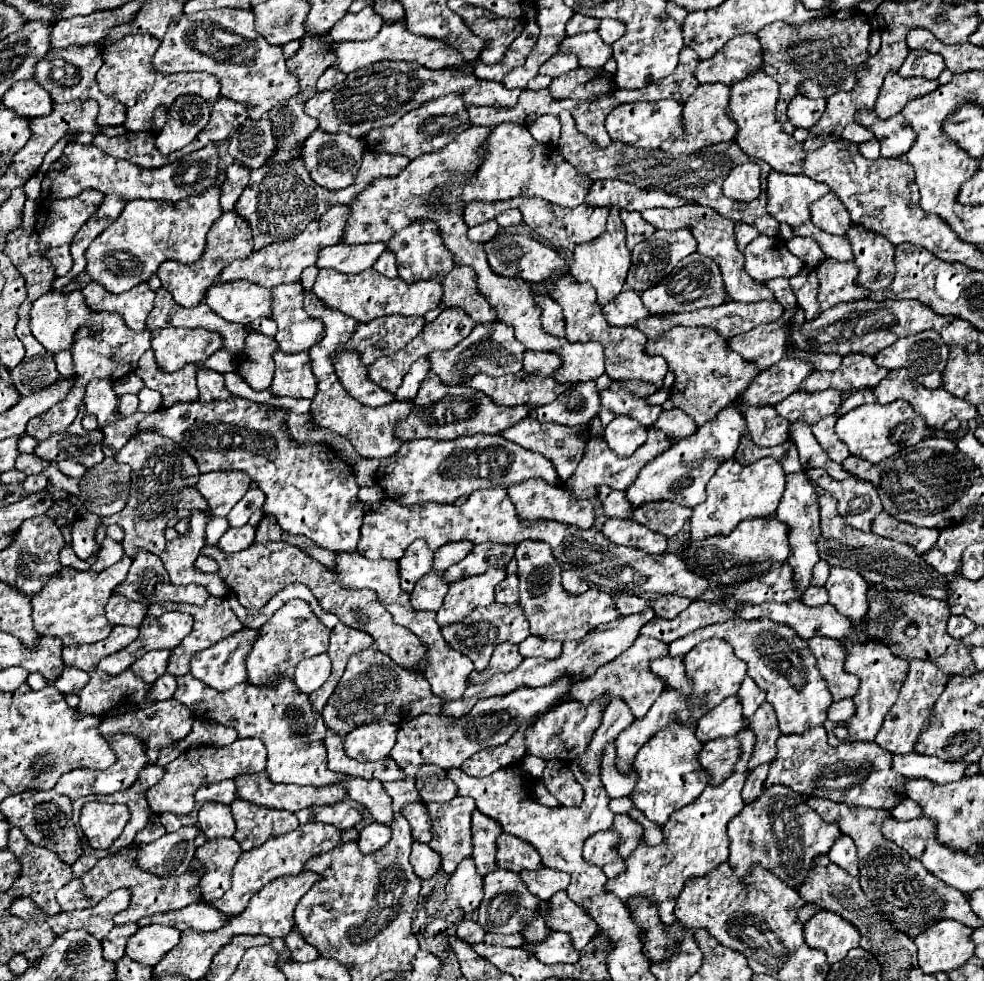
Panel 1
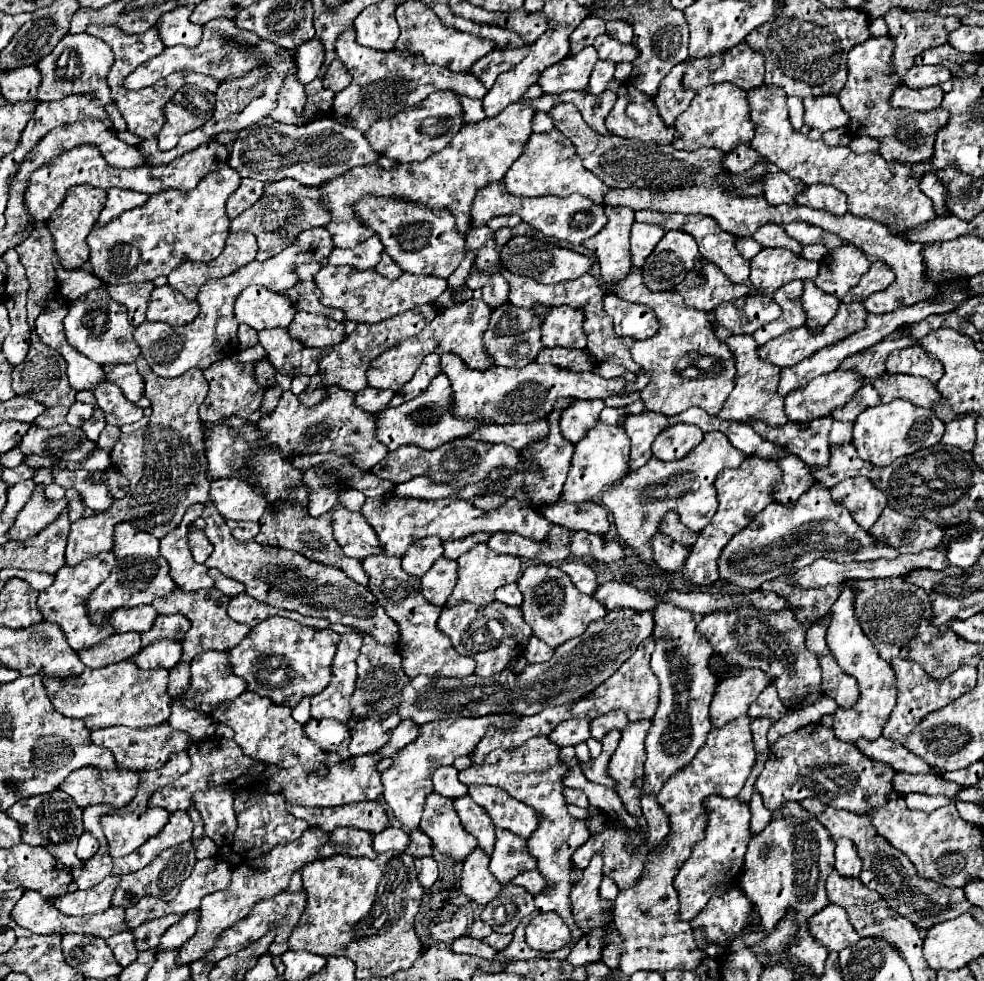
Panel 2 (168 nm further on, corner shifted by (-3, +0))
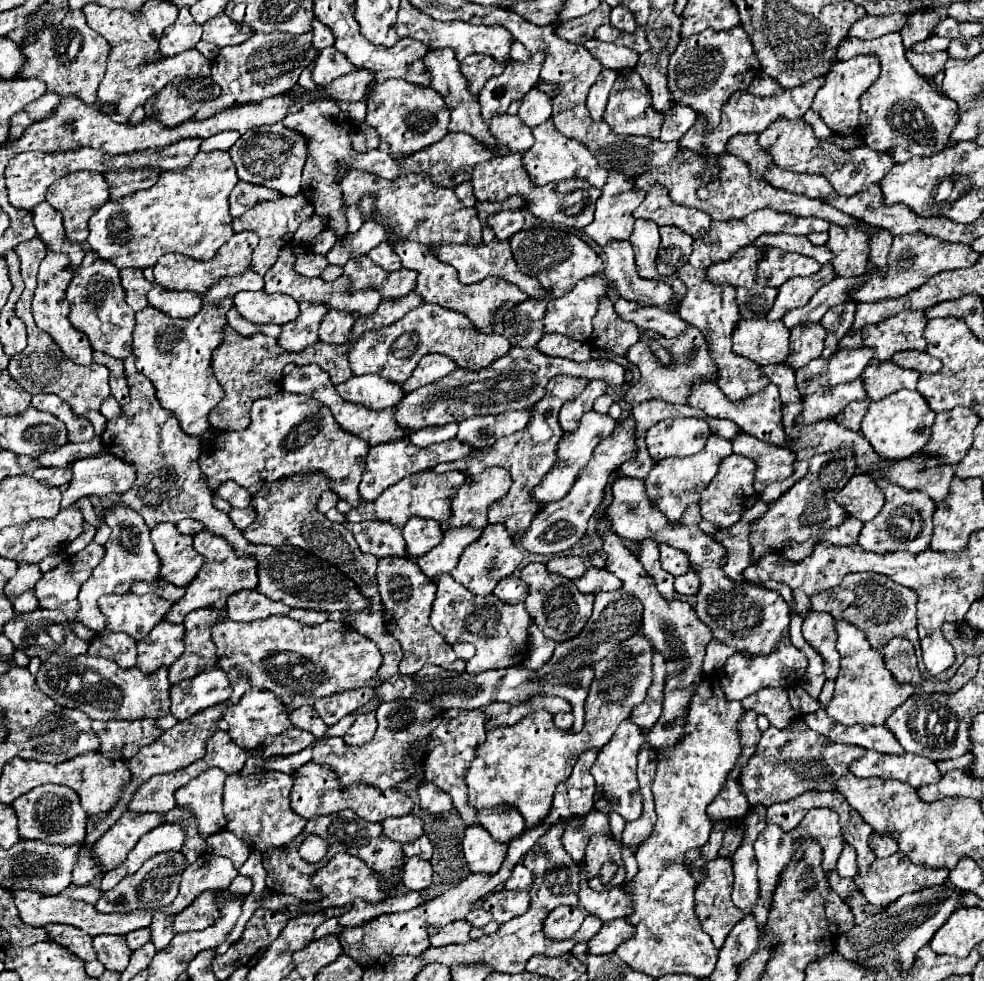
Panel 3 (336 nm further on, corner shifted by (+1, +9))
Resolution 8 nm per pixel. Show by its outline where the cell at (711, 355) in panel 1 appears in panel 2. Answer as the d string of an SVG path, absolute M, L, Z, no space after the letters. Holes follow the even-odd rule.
M631 272L621 280L613 292L635 304L645 304L655 310L659 320L659 330L653 338L635 342L631 348L633 360L643 368L653 372L651 382L641 390L641 400L647 410L661 412L665 416L675 416L687 408L703 408L709 416L717 416L725 398L731 394L735 384L735 362L733 352L719 342L713 322L705 312L687 308L681 296L669 292L651 292L643 286L641 274Z

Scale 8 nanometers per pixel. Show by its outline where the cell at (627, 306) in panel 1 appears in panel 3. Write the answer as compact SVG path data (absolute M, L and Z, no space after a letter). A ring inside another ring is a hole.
M619 299L615 303L615 311L619 313L621 319L635 323L641 331L653 331L657 335L663 335L665 339L673 339L685 331L685 321L679 319L675 313L667 313L657 307L643 307L635 301L625 301Z

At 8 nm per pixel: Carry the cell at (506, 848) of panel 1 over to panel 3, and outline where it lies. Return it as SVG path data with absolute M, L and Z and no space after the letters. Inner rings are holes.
M501 805L491 809L477 811L477 823L483 825L497 841L509 843L513 837L519 837L525 831L525 821L517 809L501 809Z

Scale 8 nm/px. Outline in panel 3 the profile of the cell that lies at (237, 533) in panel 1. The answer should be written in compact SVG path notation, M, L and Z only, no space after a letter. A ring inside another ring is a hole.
M249 507L249 509L231 509L231 511L229 511L229 519L233 521L233 525L235 525L239 531L243 531L245 527L249 527L249 525L253 523L253 519L255 519L255 509L253 509L253 507Z

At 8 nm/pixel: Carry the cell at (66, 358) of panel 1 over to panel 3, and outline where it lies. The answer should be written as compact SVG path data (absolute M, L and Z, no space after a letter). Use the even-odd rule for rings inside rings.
M47 249L47 255L39 265L39 285L37 285L37 291L33 297L33 319L41 331L45 331L53 337L53 341L61 347L61 351L71 361L75 361L79 365L89 365L91 355L93 355L89 339L85 337L85 333L81 333L81 331L73 329L73 325L69 325L69 303L65 299L65 289L69 287L71 277L73 277L73 267L69 263L69 257L65 257L65 253L55 253L55 251Z

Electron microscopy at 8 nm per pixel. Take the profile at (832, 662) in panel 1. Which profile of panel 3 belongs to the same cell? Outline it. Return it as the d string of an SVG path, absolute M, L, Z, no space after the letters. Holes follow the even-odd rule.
M811 611L803 621L803 637L823 657L827 679L835 679L839 673L839 653L835 649L837 633L833 623L835 619L829 613L817 611Z

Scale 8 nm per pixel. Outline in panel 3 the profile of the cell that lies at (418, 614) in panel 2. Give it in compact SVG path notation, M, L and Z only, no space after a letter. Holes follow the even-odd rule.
M383 557L379 559L377 581L379 581L381 601L385 605L387 631L401 643L403 653L405 653L399 665L399 673L413 675L423 665L441 665L443 669L455 671L455 673L465 671L465 661L453 653L451 645L429 623L431 603L435 597L435 583L429 581L429 577L421 573L419 565L413 559Z

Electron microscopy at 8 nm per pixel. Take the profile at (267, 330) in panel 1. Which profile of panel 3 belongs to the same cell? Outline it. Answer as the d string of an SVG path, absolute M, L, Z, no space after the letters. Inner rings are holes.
M301 303L301 315L283 325L283 333L279 337L279 345L289 351L303 351L305 347L319 341L319 325L329 307L323 303Z

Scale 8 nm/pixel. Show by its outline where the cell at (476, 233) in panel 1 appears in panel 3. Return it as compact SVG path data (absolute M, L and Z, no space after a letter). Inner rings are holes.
M507 209L501 213L493 213L493 217L487 219L487 227L495 233L495 239L511 239L517 231L523 229L525 217L521 209Z

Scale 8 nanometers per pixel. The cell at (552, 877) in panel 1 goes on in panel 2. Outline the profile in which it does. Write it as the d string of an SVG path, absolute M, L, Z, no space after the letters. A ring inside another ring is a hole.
M531 870L531 872L525 872L525 874L519 874L517 878L513 878L513 884L519 884L523 886L527 892L531 892L533 896L537 894L543 894L549 886L545 882L545 878L539 874L539 870Z

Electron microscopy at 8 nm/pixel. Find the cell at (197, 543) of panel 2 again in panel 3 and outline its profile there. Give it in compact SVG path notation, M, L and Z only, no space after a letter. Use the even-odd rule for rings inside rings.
M203 529L201 533L195 535L193 547L197 553L201 553L205 557L205 565L197 573L197 577L191 581L191 585L187 587L187 593L167 613L165 621L169 621L169 623L183 623L187 613L191 613L195 609L203 609L203 607L223 611L229 595L233 595L241 589L255 589L257 587L257 561L253 561L253 557L237 555L233 545L229 545L223 537L217 537L217 535L209 533L207 529Z

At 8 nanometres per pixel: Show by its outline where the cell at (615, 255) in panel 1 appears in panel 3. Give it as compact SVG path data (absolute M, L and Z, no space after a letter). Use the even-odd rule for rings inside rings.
M609 173L603 187L603 195L597 199L595 221L583 231L597 243L607 245L609 241L625 241L633 231L633 211L645 199L643 193L635 191L635 177L621 177L621 173Z

